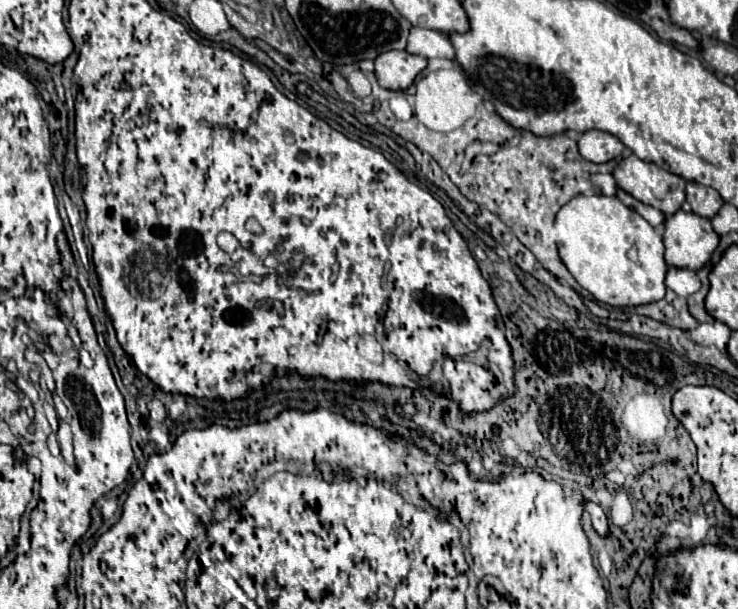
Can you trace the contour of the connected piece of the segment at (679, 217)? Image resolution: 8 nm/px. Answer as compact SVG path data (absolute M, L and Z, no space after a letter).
M678 211L666 217L664 227L664 259L672 267L698 271L710 261L714 249L720 243L710 219L696 213Z

